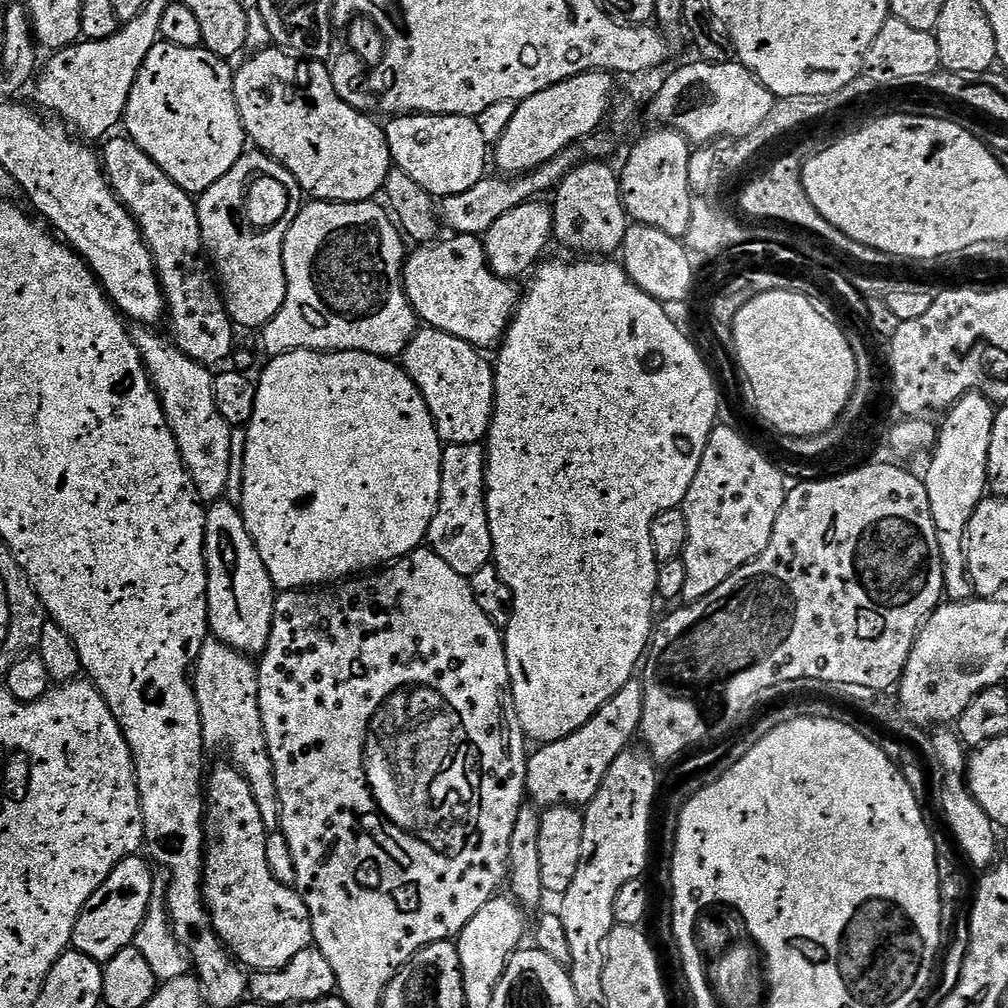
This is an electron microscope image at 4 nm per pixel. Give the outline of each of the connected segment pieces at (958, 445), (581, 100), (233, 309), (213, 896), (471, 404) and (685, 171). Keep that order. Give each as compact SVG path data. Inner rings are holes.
M967 392L957 404L947 409L944 425L939 425L936 443L931 449L932 461L928 469L922 472L926 486L926 498L930 498L930 514L934 518L934 530L938 534L938 550L942 554L944 567L944 594L951 602L962 602L973 599L974 589L968 573L968 527L970 518L974 518L974 510L985 500L988 486L988 459L990 458L990 433L994 430L994 418L997 405L988 400L981 392Z
M583 72L519 101L514 118L494 144L494 158L496 154L496 164L501 168L497 169L509 177L522 176L550 162L550 158L562 154L577 142L587 140L609 115L614 99L612 80L611 72Z
M259 150L245 151L225 176L199 193L196 209L204 251L218 277L228 316L237 329L267 329L274 314L282 310L282 302L286 302L284 239L301 207L302 193L294 174L290 174L290 170L283 168L273 156Z
M231 762L223 763L218 765L213 772L211 769L206 776L206 795L204 798L204 905L208 907L208 913L212 919L214 930L218 934L218 938L223 942L224 947L228 949L229 953L245 969L258 972L278 970L282 966L286 966L290 962L290 958L294 958L300 951L306 950L313 943L310 910L306 906L306 902L299 891L293 885L278 882L278 878L270 870L270 862L266 856L270 830L262 822L262 810L254 798L254 790L250 786L248 779L243 776L235 764Z
M421 327L406 346L402 367L418 386L444 444L478 444L488 435L496 405L496 374L483 351L437 328Z
M652 132L649 136L644 136L632 148L632 153L628 156L628 161L624 164L624 169L619 169L620 189L624 205L628 211L629 217L637 224L654 226L666 234L677 238L684 238L687 230L690 228L691 220L691 202L694 197L692 187L690 186L690 170L688 163L692 157L694 148L685 136L679 134L667 134L668 136L659 136Z

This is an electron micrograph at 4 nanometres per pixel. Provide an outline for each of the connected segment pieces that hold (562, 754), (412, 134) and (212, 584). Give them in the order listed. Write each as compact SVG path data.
M633 678L626 682L626 686L622 686L622 690L618 690L618 694L614 694L614 698L610 698L610 702L602 705L598 714L594 714L594 718L590 718L590 722L586 722L586 726L574 730L574 734L570 734L558 742L539 745L528 757L527 795L530 797L531 803L541 809L563 804L586 806L590 803L594 794L598 794L598 790L602 786L602 778L606 778L606 770L610 770L610 766L614 766L614 758L618 758L618 754L622 754L631 745L628 743L632 739L634 741L637 739L642 722L643 705L643 683L639 679Z
M464 115L391 117L385 123L387 146L393 165L402 169L434 198L444 199L476 185L486 174L489 143L480 131L477 119Z
M221 498L207 505L204 560L208 563L208 627L211 635L249 658L263 656L270 642L278 590L272 585L272 579L258 554L256 544L246 530L244 516L239 507L233 501L231 504L228 498Z

